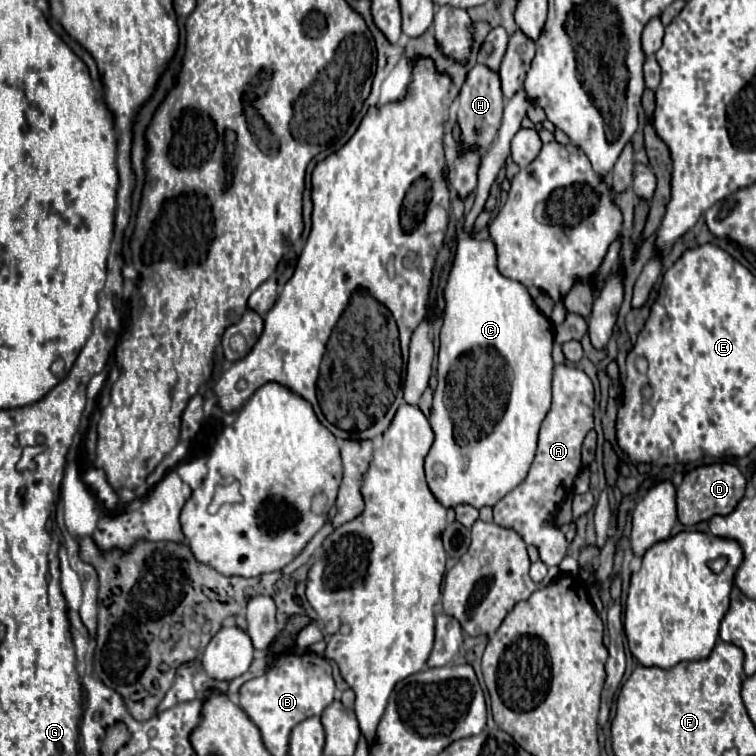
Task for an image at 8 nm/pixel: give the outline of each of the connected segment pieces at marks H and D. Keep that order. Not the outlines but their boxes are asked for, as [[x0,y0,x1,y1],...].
[[450,65,504,149],[678,463,746,527]]

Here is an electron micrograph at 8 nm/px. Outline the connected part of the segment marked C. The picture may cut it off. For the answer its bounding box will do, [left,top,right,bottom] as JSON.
[426,213,554,509]

